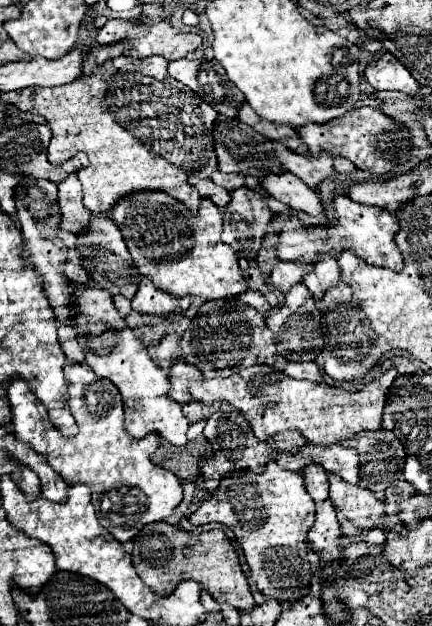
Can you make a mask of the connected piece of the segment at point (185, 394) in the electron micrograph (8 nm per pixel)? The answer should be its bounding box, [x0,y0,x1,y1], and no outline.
[169,359,201,403]

